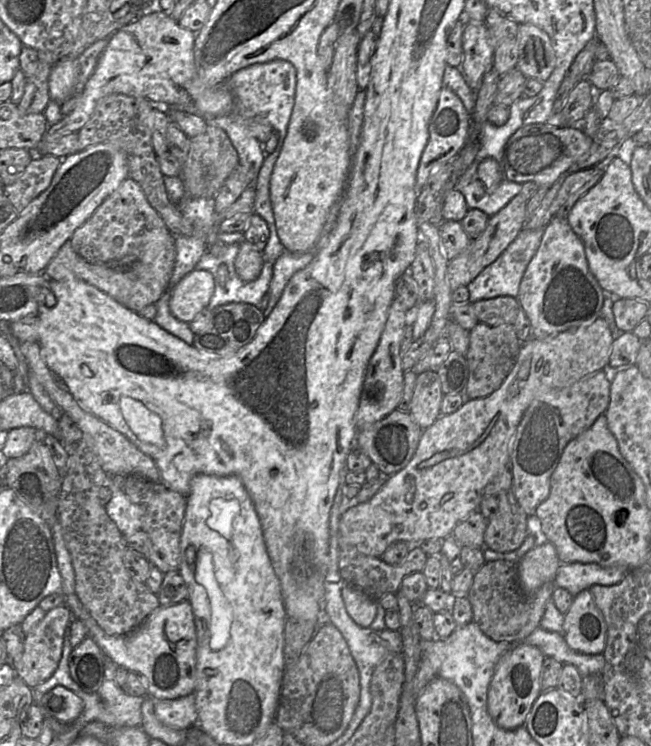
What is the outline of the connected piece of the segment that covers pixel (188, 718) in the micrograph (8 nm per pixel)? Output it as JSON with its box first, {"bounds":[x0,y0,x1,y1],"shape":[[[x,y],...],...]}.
{"bounds":[155,693,198,729],"shape":[[[195,693],[176,699],[155,700],[155,715],[173,729],[188,729],[198,725]]]}

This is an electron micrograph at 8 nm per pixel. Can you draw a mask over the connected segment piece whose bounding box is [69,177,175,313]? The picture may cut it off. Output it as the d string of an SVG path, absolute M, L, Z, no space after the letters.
M126 177L121 182L121 184L95 209L93 214L73 232L69 240L77 254L86 261L93 264L114 265L115 267L121 269L114 270L114 276L110 276L108 278L108 281L111 282L111 289L109 289L109 293L107 293L107 295L134 312L139 313L146 306L155 304L161 295L168 289L175 261L175 236L167 229L157 211L150 205L139 184L130 177Z

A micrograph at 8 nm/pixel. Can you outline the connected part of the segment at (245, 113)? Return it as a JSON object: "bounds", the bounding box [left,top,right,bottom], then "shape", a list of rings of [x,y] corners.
{"bounds":[204,59,296,187],"shape":[[[281,59],[256,63],[231,75],[226,84],[234,96],[233,110],[227,115],[204,118],[207,123],[214,123],[226,132],[237,151],[239,163],[250,171],[255,187],[258,172],[267,155],[262,143],[251,135],[250,121],[254,118],[266,119],[273,132],[278,134],[278,139],[285,139],[295,99],[296,69],[290,62]]]}

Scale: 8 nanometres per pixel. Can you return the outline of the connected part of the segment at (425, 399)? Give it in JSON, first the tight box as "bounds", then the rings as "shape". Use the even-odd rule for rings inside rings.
{"bounds":[407,371,443,429],"shape":[[[424,371],[417,375],[413,397],[407,411],[422,429],[427,429],[441,416],[440,405],[443,397],[437,371]]]}

